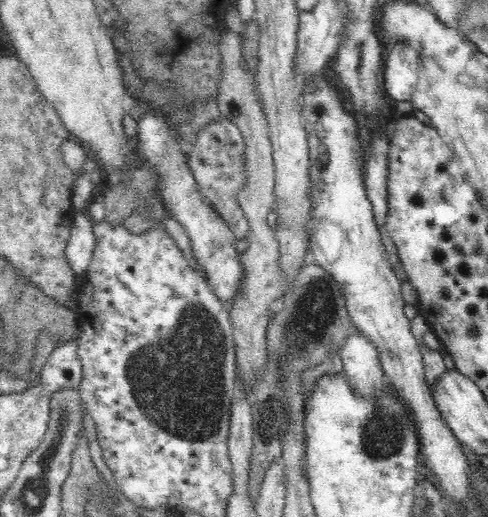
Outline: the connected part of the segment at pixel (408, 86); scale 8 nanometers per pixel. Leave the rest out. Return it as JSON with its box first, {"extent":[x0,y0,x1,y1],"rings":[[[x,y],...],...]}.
{"extent":[384,44,419,101],"rings":[[[397,44],[391,48],[384,66],[384,85],[391,99],[399,101],[412,100],[415,92],[419,55],[408,44]]]}

